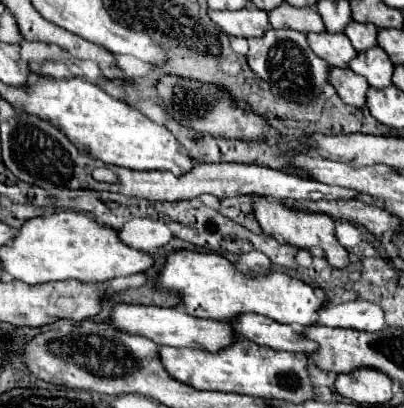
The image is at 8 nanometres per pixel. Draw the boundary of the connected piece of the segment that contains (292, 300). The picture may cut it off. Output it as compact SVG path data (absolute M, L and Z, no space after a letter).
M176 251L166 259L160 271L160 289L178 291L190 315L204 319L232 319L244 313L270 317L278 323L294 323L302 327L318 325L318 311L324 299L316 295L314 287L286 273L244 273L234 263L218 253Z

